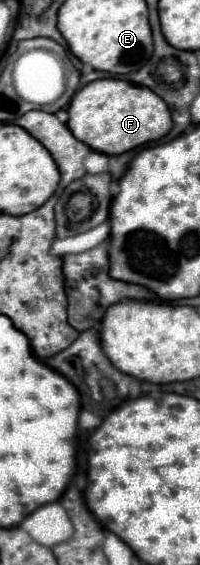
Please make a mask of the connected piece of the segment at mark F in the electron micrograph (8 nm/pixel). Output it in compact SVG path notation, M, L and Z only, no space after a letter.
M102 78L76 92L68 106L68 128L80 142L96 152L122 154L166 136L172 128L172 118L166 102L150 88L126 80Z

